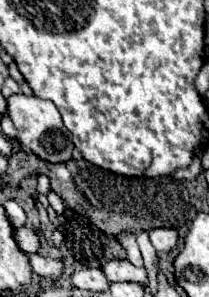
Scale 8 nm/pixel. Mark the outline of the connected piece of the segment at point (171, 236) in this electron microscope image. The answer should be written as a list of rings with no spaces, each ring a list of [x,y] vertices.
[[[154,228],[150,230],[150,242],[154,244],[156,252],[172,252],[178,242],[178,234],[172,228]]]

